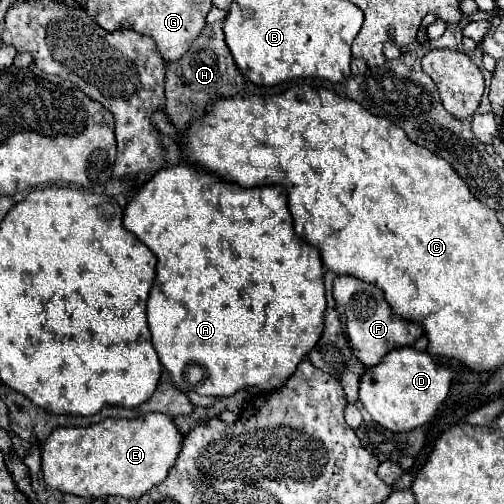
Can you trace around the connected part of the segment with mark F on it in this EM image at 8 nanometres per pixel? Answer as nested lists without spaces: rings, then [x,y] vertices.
[[[337,276],[333,282],[333,298],[335,298],[335,308],[341,316],[345,334],[349,338],[353,356],[365,368],[379,364],[381,358],[393,348],[413,346],[415,340],[421,338],[423,334],[423,328],[419,324],[413,324],[395,316],[383,298],[383,292],[373,284],[365,284],[361,280],[355,280],[353,276]]]

